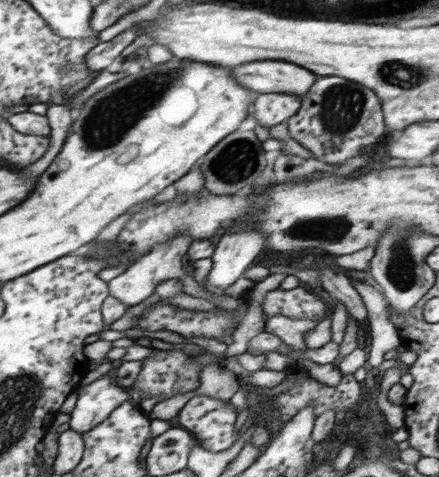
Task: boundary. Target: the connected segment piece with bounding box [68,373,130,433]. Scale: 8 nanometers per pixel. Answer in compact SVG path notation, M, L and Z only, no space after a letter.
M107 373L88 385L80 386L68 421L70 429L79 433L92 430L129 398L126 390L118 386L116 380Z

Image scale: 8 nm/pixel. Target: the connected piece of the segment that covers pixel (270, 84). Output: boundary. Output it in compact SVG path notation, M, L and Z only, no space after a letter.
M271 59L236 66L232 68L231 74L240 85L258 94L286 92L300 98L312 88L318 78L306 68Z

